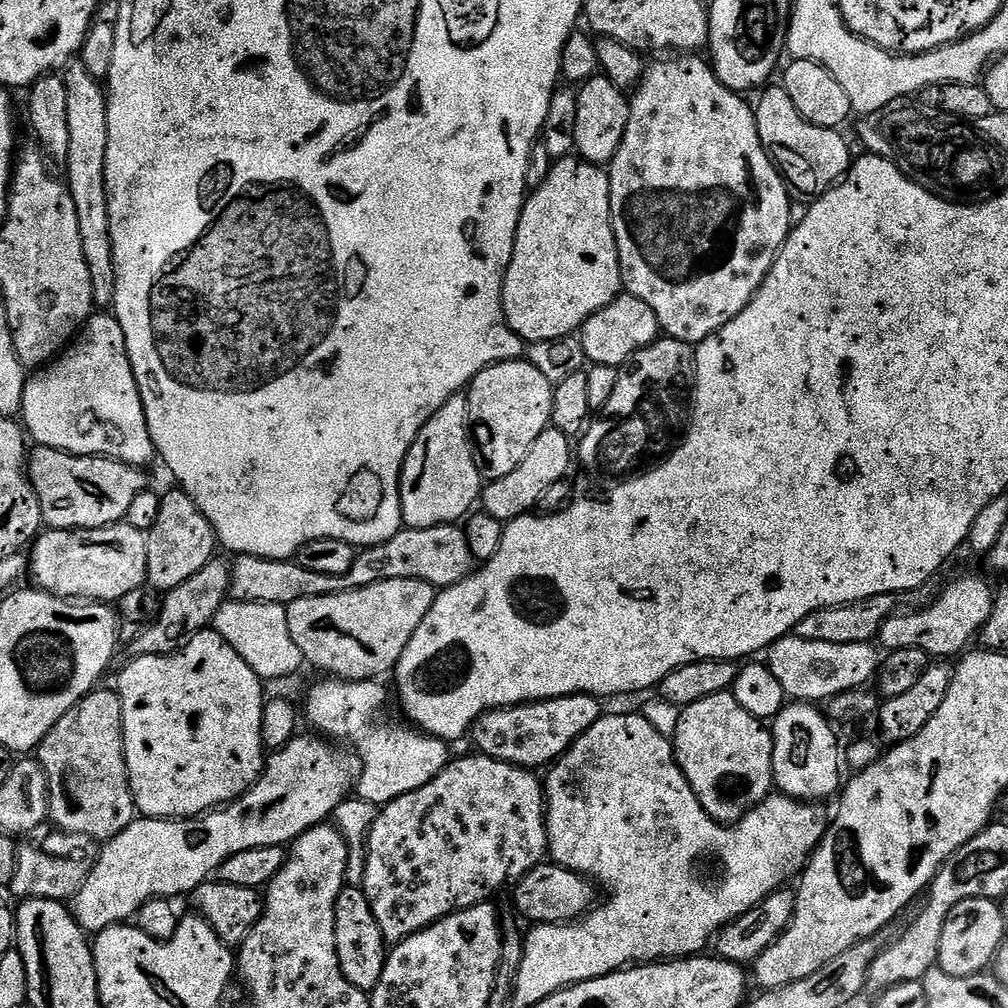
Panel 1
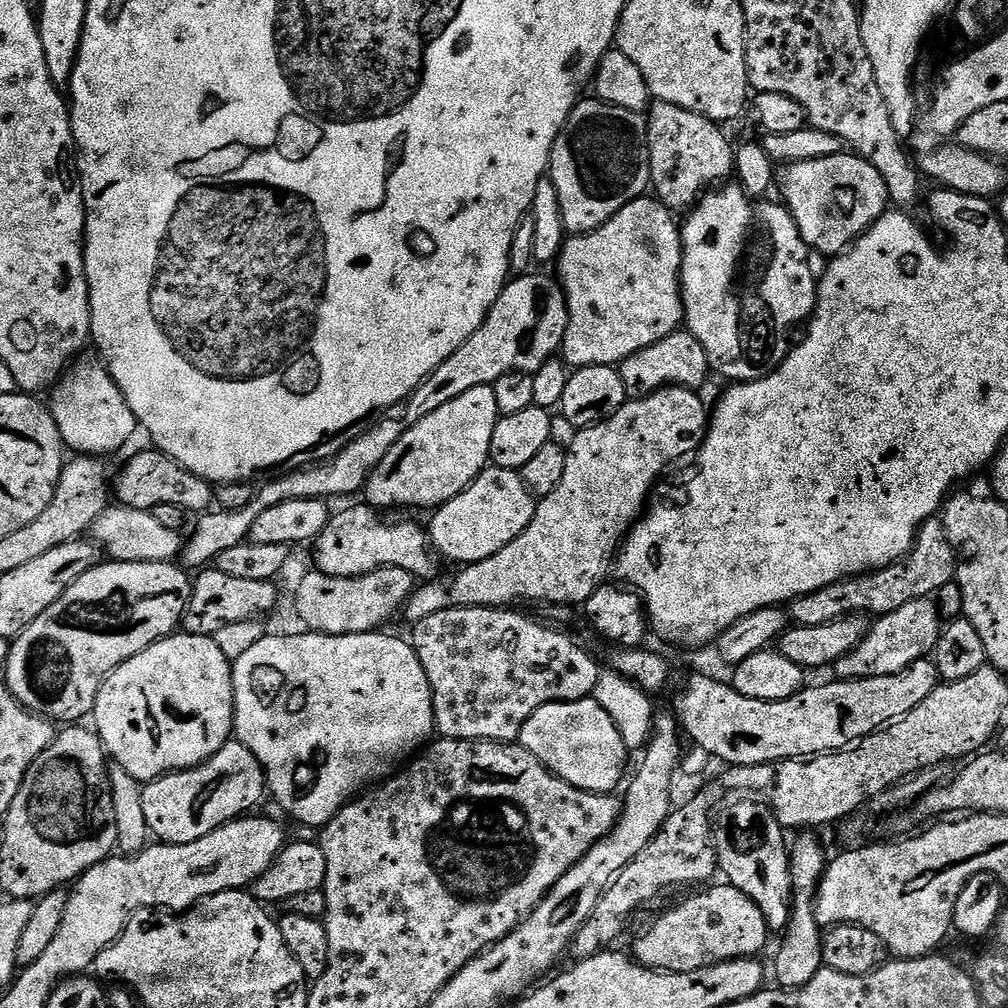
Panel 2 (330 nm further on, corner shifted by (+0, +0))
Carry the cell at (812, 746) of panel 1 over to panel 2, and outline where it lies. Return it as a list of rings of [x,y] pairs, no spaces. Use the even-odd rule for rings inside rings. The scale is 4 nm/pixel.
[[[804,830],[799,833],[800,836],[796,841],[790,844],[790,859],[788,869],[792,875],[792,913],[790,914],[790,922],[782,933],[784,941],[780,944],[780,949],[776,952],[776,980],[781,989],[801,988],[806,986],[806,982],[810,982],[810,978],[814,978],[814,974],[818,974],[818,970],[824,967],[824,955],[822,954],[822,929],[818,918],[816,917],[816,895],[820,889],[820,880],[824,876],[824,870],[830,863],[830,856],[824,853],[824,844],[819,840],[817,833],[812,830]]]

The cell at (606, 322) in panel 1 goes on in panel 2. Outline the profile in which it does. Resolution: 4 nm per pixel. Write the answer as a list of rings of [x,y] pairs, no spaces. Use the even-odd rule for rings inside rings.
[[[687,330],[674,331],[666,338],[654,342],[654,346],[646,346],[646,350],[630,354],[630,358],[626,358],[618,365],[618,371],[622,378],[622,386],[626,386],[629,400],[644,400],[659,388],[669,386],[696,390],[701,387],[699,384],[710,376],[708,355],[702,342],[698,342],[698,338],[694,338]]]

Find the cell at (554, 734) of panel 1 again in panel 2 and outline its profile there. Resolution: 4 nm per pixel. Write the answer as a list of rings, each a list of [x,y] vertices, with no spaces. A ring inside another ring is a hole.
[[[447,608],[422,618],[411,629],[410,643],[426,670],[436,715],[435,731],[446,740],[519,741],[520,731],[536,710],[550,703],[574,703],[591,697],[602,668],[568,632],[527,620],[520,610]]]

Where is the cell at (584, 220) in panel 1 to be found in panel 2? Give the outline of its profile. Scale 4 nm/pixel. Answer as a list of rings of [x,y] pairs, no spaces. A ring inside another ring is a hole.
[[[645,194],[630,201],[614,218],[593,232],[572,234],[564,241],[558,266],[558,283],[568,303],[568,325],[562,345],[562,359],[573,369],[611,364],[618,366],[630,354],[654,346],[684,324],[684,300],[680,296],[680,267],[684,244],[680,241],[681,225],[676,224],[673,209],[661,200]]]

